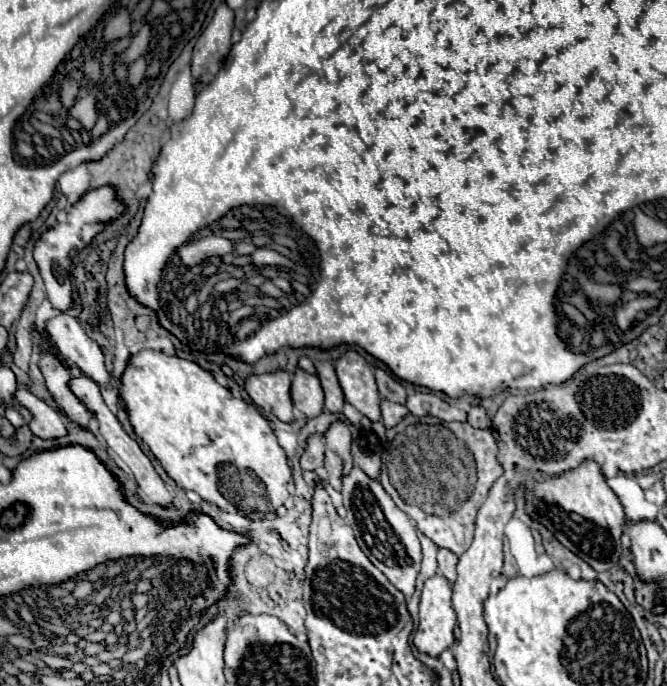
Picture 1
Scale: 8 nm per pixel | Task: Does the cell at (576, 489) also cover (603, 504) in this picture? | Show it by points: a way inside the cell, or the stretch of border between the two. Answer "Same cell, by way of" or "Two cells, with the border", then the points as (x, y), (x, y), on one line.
Same cell, by way of (597, 507)

